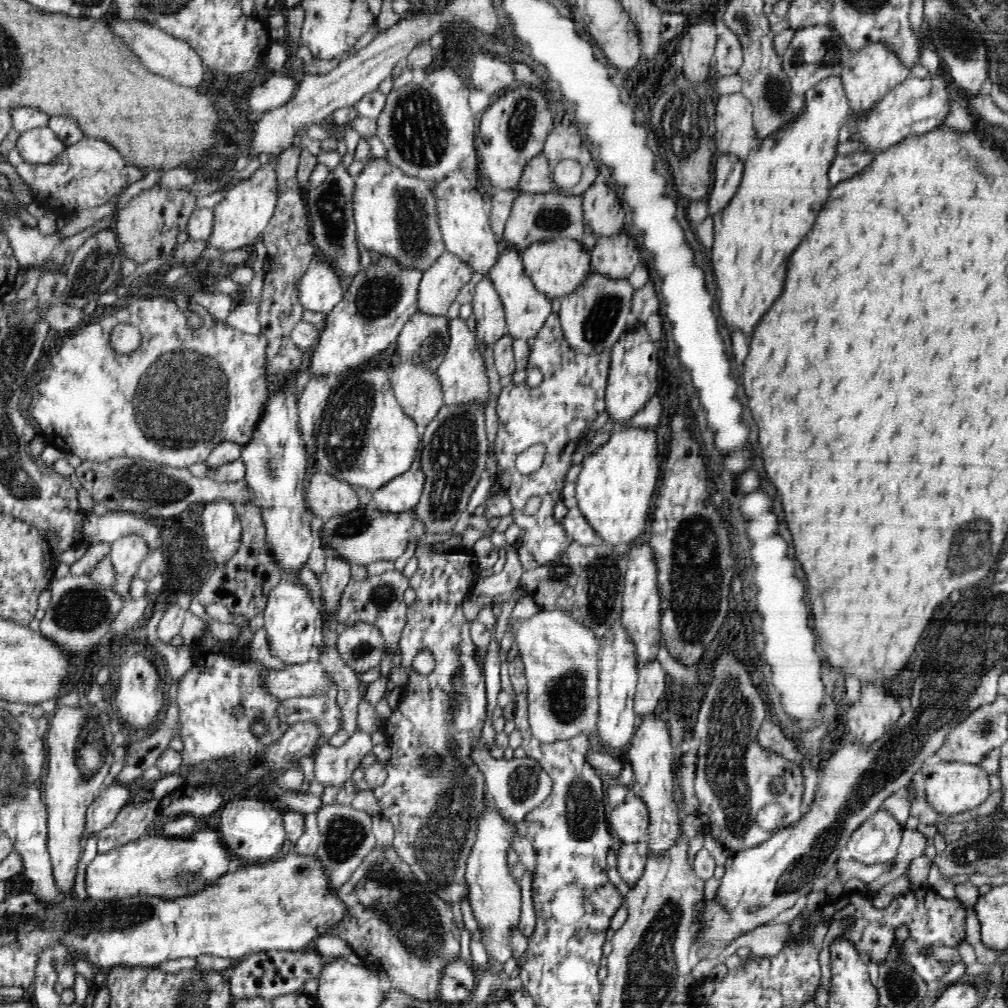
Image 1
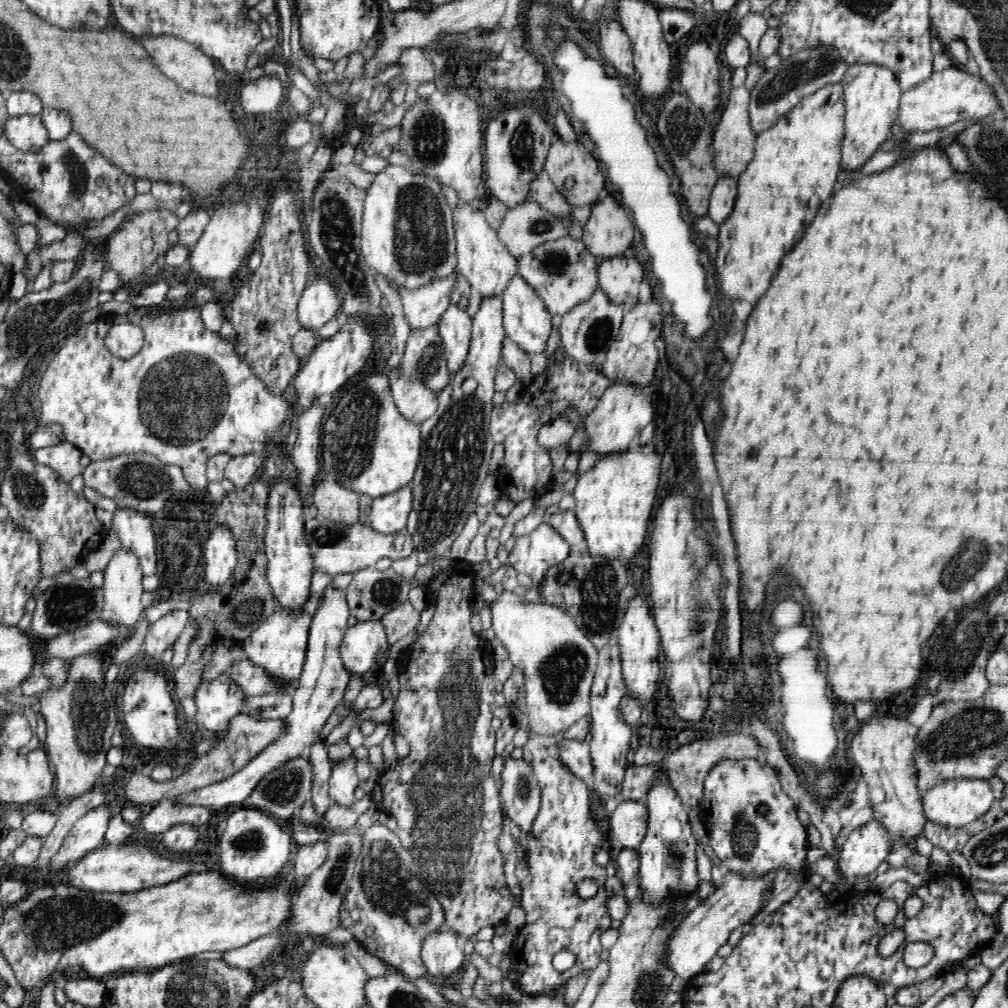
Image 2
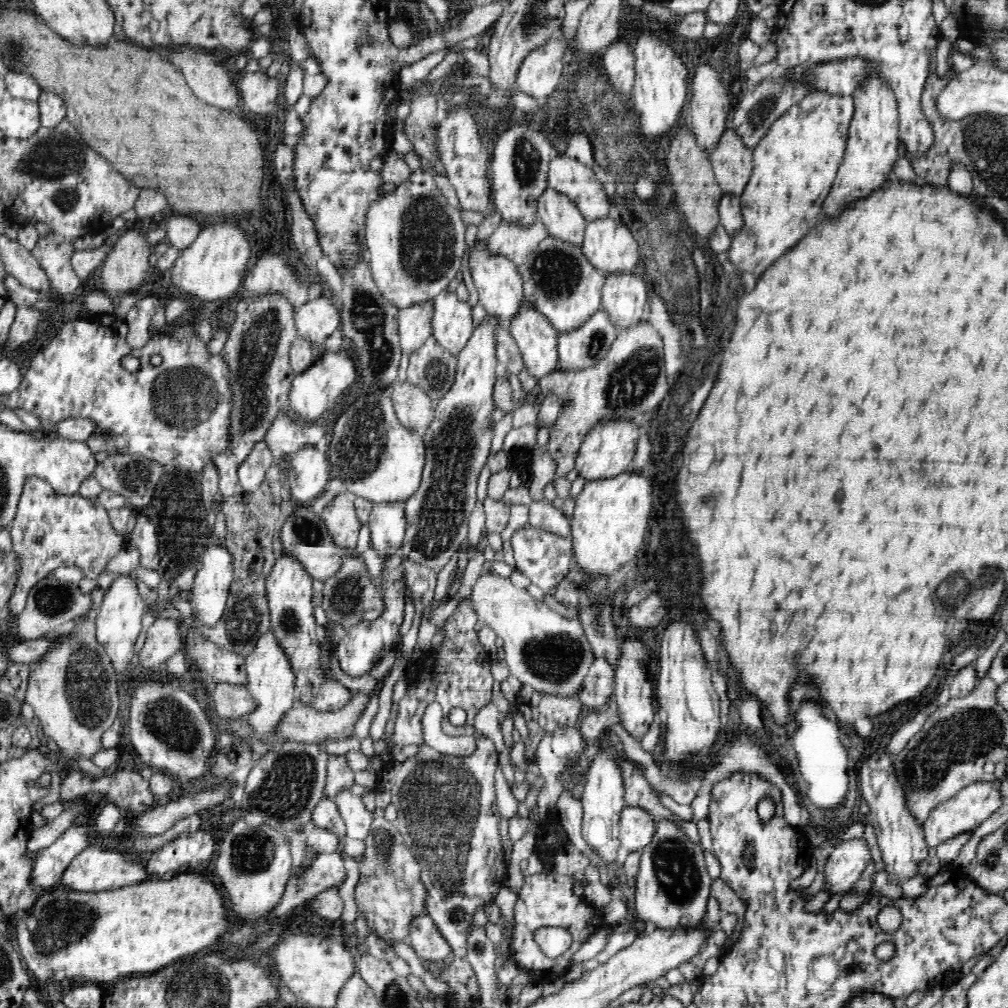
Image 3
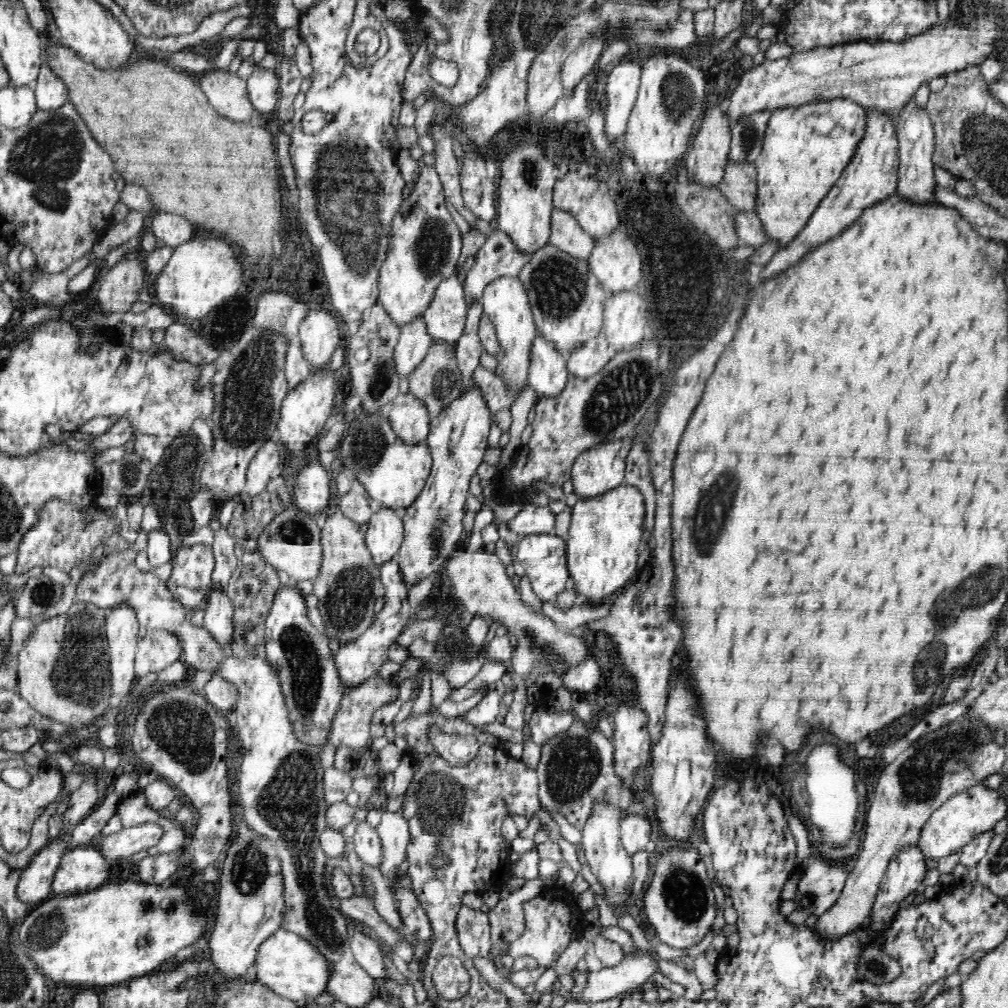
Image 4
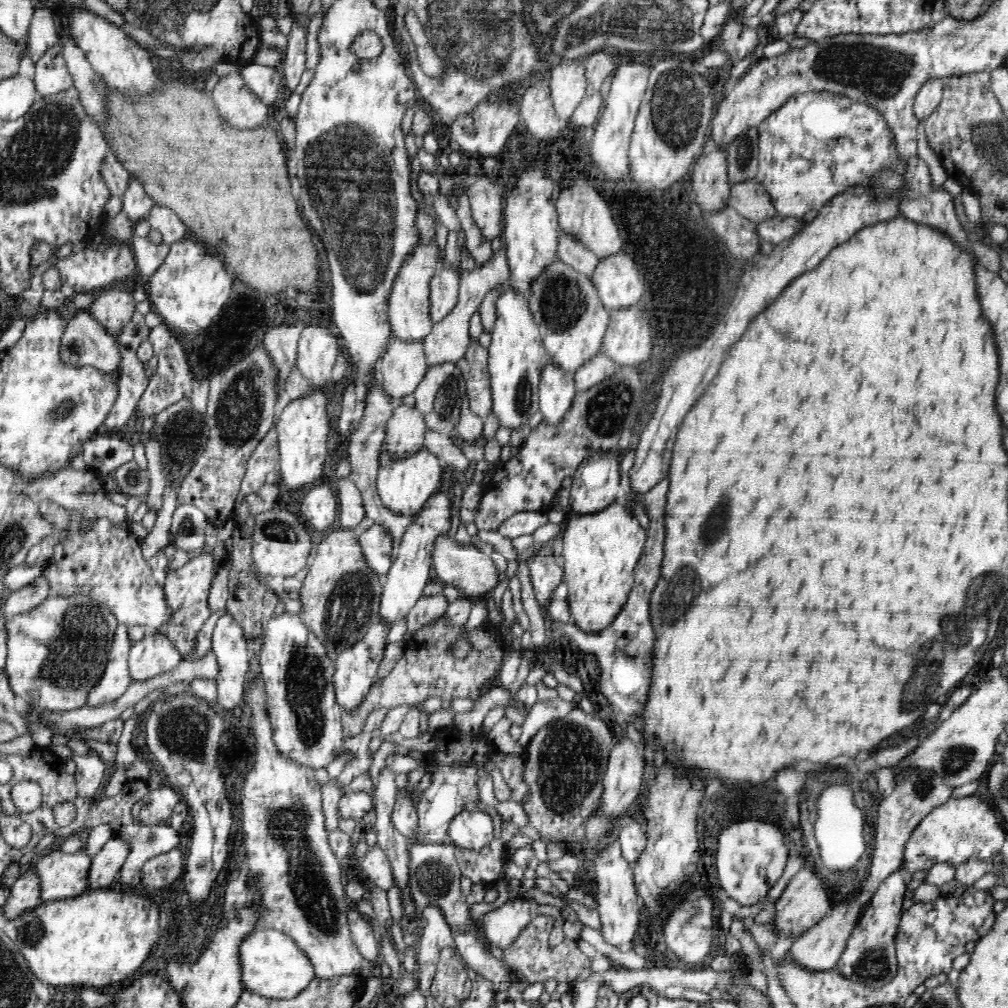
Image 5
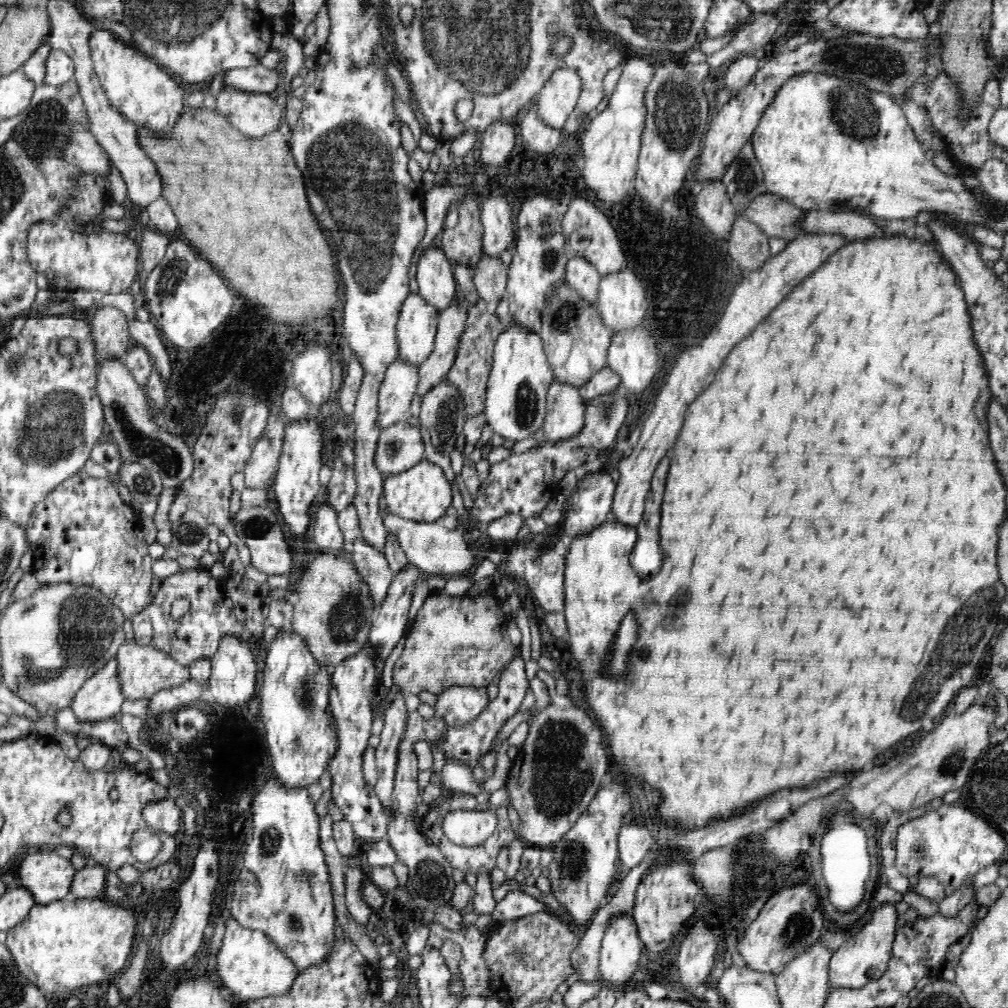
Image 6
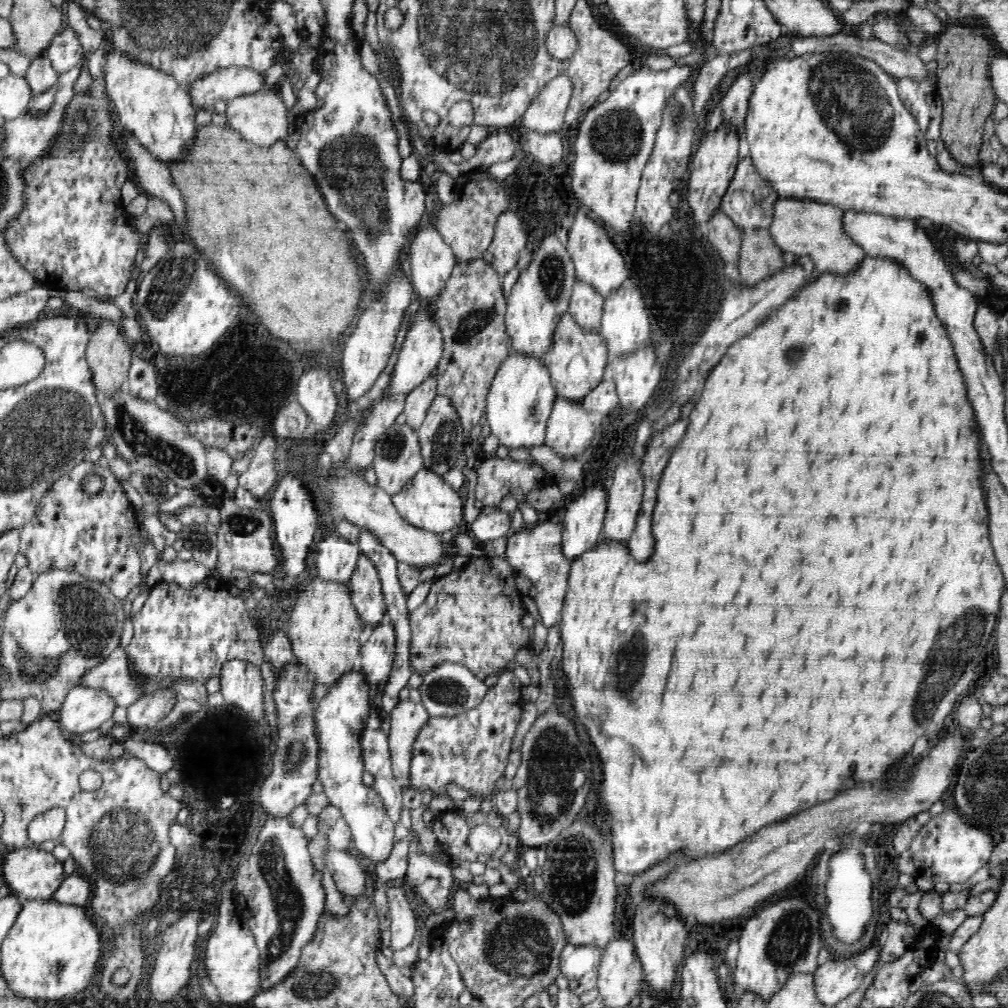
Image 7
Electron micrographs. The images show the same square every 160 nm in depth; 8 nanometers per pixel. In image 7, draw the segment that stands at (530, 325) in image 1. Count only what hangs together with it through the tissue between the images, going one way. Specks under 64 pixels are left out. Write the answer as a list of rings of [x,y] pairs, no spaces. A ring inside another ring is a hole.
[[[556,400],[546,423],[545,444],[564,458],[578,458],[590,448],[598,420],[582,405]]]

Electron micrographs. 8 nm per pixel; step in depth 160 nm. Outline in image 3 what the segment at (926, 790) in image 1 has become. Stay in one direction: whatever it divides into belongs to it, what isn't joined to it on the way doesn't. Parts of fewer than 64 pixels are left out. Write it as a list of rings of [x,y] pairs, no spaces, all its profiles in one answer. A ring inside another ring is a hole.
[[[984,781],[970,783],[961,788],[952,798],[945,800],[940,807],[923,824],[923,835],[929,848],[938,848],[944,843],[948,843],[954,836],[964,835],[966,832],[974,831],[987,819],[997,812],[1004,803],[1000,790],[994,788],[993,783]]]

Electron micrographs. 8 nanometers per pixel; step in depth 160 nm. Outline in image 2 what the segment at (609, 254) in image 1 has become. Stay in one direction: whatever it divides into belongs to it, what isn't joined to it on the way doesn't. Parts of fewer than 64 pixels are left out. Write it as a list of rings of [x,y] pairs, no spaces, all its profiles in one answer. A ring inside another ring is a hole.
[[[630,252],[617,258],[598,260],[598,278],[602,291],[612,303],[620,303],[626,308],[638,301],[638,287],[644,280],[642,264]]]

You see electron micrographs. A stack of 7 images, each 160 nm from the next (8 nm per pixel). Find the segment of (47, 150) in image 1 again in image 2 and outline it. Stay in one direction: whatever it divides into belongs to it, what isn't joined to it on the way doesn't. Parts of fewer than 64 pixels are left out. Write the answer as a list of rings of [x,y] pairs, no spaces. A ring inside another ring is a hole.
[[[20,113],[7,115],[4,136],[17,148],[24,151],[35,151],[50,142],[48,129],[44,126],[41,115]]]

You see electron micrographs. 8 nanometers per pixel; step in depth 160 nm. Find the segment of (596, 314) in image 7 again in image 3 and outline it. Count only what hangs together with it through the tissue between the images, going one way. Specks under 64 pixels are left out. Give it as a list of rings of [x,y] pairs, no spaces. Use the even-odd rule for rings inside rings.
[[[550,186],[546,187],[537,200],[537,218],[546,227],[550,238],[576,247],[582,246],[588,222],[566,195],[560,195]]]

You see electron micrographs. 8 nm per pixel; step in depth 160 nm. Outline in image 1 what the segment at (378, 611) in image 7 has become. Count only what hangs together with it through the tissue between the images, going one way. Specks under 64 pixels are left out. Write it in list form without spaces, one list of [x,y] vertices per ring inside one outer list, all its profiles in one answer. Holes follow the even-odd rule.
[[[422,440],[414,457],[414,464],[405,475],[398,476],[373,492],[372,502],[378,507],[379,514],[404,514],[412,511],[417,506],[423,490],[423,472],[420,471],[420,459],[422,456]]]

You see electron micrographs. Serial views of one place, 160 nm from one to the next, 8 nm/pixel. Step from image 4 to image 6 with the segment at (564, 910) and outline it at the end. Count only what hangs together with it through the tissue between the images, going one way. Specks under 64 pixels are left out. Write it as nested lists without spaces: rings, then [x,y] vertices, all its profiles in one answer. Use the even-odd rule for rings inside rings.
[[[508,891],[491,912],[492,920],[513,919],[514,917],[530,916],[534,912],[549,912],[548,905],[530,896],[524,891]]]

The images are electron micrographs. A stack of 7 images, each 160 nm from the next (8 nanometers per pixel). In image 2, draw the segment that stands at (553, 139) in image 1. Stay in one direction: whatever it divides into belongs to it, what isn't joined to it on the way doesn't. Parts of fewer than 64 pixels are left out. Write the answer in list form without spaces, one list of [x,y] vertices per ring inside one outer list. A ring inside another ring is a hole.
[[[556,139],[549,148],[546,155],[545,165],[543,166],[546,174],[550,176],[556,188],[566,197],[566,202],[573,207],[583,204],[594,204],[598,200],[598,194],[604,188],[604,174],[598,168],[598,160],[594,153],[587,149],[579,141],[564,141]]]

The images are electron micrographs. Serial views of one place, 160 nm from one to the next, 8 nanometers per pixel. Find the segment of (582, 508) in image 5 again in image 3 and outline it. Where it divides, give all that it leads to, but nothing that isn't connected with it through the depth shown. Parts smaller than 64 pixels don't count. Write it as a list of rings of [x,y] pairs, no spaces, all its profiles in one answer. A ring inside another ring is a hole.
[[[614,420],[614,422],[598,422],[585,436],[578,456],[575,458],[575,469],[578,476],[590,480],[602,480],[620,475],[629,470],[637,450],[638,426],[636,420]]]

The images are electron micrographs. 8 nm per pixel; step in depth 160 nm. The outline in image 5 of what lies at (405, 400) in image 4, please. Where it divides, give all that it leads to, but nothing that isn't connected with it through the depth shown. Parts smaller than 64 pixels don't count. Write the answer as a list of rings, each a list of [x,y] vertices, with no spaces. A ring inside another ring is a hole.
[[[401,405],[393,408],[393,414],[386,427],[383,441],[385,454],[391,460],[406,460],[425,448],[427,430],[424,416],[414,407]]]

